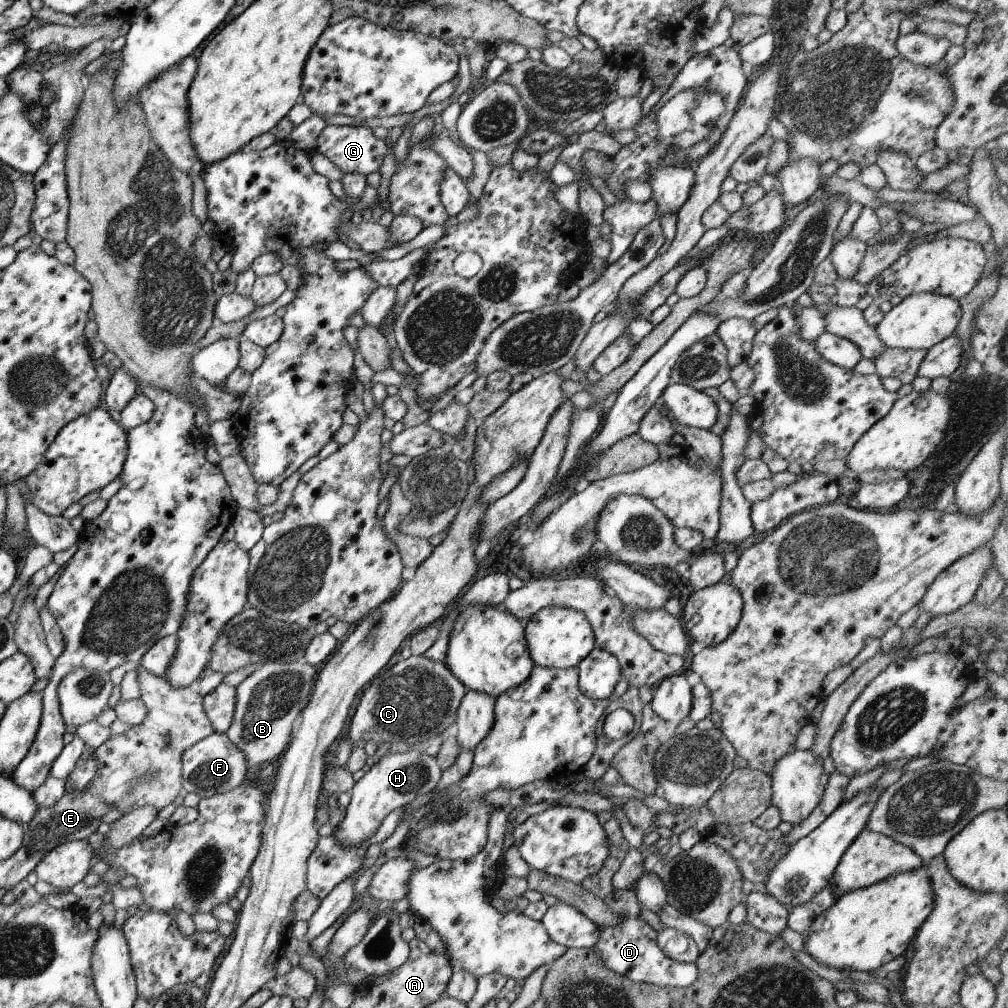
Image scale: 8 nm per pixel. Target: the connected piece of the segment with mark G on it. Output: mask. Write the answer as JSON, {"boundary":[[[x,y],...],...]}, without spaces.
{"boundary":[[[327,125],[321,134],[317,136],[315,142],[316,152],[329,159],[329,162],[333,162],[342,174],[347,172],[357,172],[364,177],[371,172],[377,172],[379,166],[381,166],[381,160],[385,156],[386,145],[384,140],[377,139],[371,129],[367,126],[335,126]]]}

